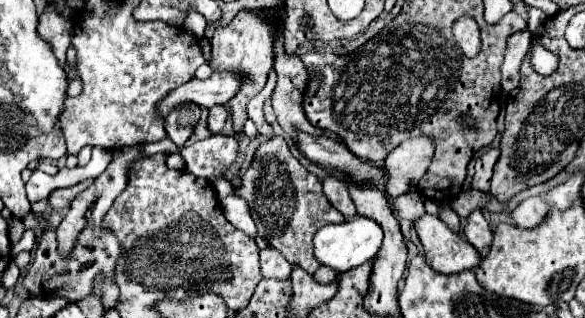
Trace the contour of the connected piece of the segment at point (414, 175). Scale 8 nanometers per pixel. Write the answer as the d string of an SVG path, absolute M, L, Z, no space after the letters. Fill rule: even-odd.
M413 137L395 147L385 159L385 171L389 171L389 193L393 197L405 195L417 189L417 183L425 175L435 151L433 137Z

